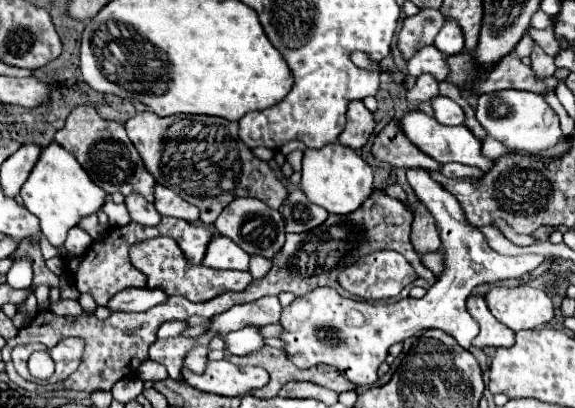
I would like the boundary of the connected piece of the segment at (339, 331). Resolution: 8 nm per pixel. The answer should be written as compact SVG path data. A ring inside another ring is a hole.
M408 169L406 177L416 191L416 197L424 201L424 205L436 219L446 257L446 269L442 277L434 283L432 289L428 289L422 299L408 297L392 305L372 305L362 299L340 297L330 287L320 287L304 297L298 297L292 305L284 307L278 321L282 325L280 339L284 341L284 353L288 353L288 359L292 359L296 367L308 369L324 363L336 367L356 385L372 385L378 379L376 371L386 359L390 345L402 343L422 329L442 329L444 333L452 335L460 347L468 349L472 339L480 331L476 321L466 311L466 297L472 293L472 289L484 283L522 277L524 273L536 269L540 263L546 261L544 255L506 257L492 251L478 227L466 221L456 197L452 197L442 185L432 181L428 171Z

